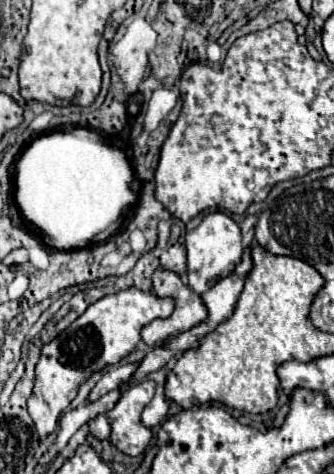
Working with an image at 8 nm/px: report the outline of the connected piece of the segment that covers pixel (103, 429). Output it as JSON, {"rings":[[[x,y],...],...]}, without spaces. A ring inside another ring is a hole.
{"rings":[[[99,415],[99,417],[91,419],[87,425],[89,425],[89,431],[91,431],[93,437],[97,437],[97,439],[101,439],[101,441],[103,441],[103,439],[109,439],[111,427],[109,427],[109,421],[107,421],[105,415]]]}

